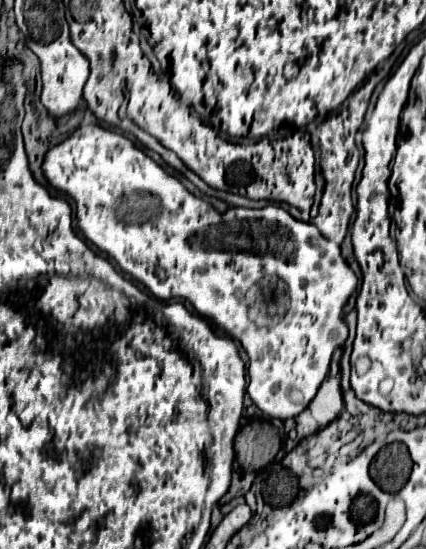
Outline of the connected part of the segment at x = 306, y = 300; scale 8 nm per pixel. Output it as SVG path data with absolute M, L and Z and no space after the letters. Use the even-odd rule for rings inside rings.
M98 124L80 126L64 142L50 148L42 162L42 174L50 186L74 198L78 228L100 250L108 252L126 274L144 282L160 300L188 300L198 314L210 318L244 346L250 363L248 396L264 414L288 420L308 408L328 374L336 346L346 342L348 326L342 310L358 284L338 244L326 240L314 224L292 218L280 206L260 210L230 208L218 214L208 202L190 194L178 178L146 156L130 138ZM248 308L260 324L270 322L270 318L274 320L274 316L284 316L272 328L258 326L250 320Z

